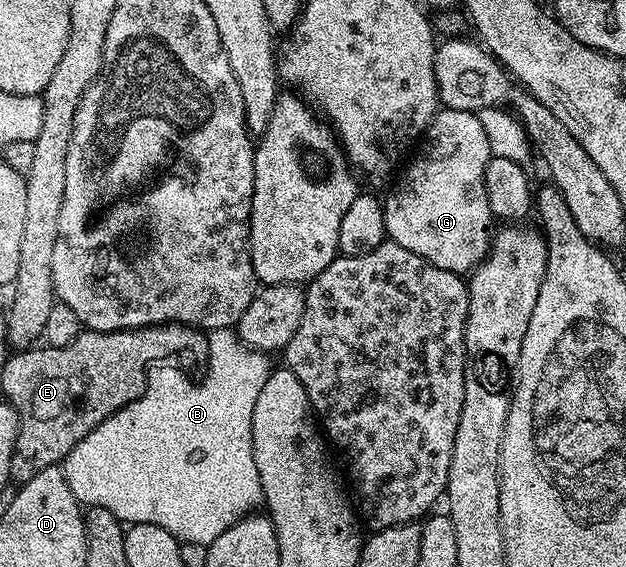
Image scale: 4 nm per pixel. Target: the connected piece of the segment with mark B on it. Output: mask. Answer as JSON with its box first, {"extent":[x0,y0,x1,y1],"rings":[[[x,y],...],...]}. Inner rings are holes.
{"extent":[76,328,272,546],"rings":[[[230,328],[217,329],[216,336],[226,356],[211,358],[202,384],[193,384],[180,369],[169,368],[169,363],[155,363],[148,372],[145,394],[96,426],[76,449],[77,455],[102,460],[102,472],[91,478],[90,488],[102,492],[100,506],[104,510],[112,510],[127,525],[160,526],[183,544],[196,542],[208,546],[228,526],[263,503],[252,450],[252,410],[256,410],[256,397],[270,377],[272,364],[266,361],[267,353],[243,344]]]}

